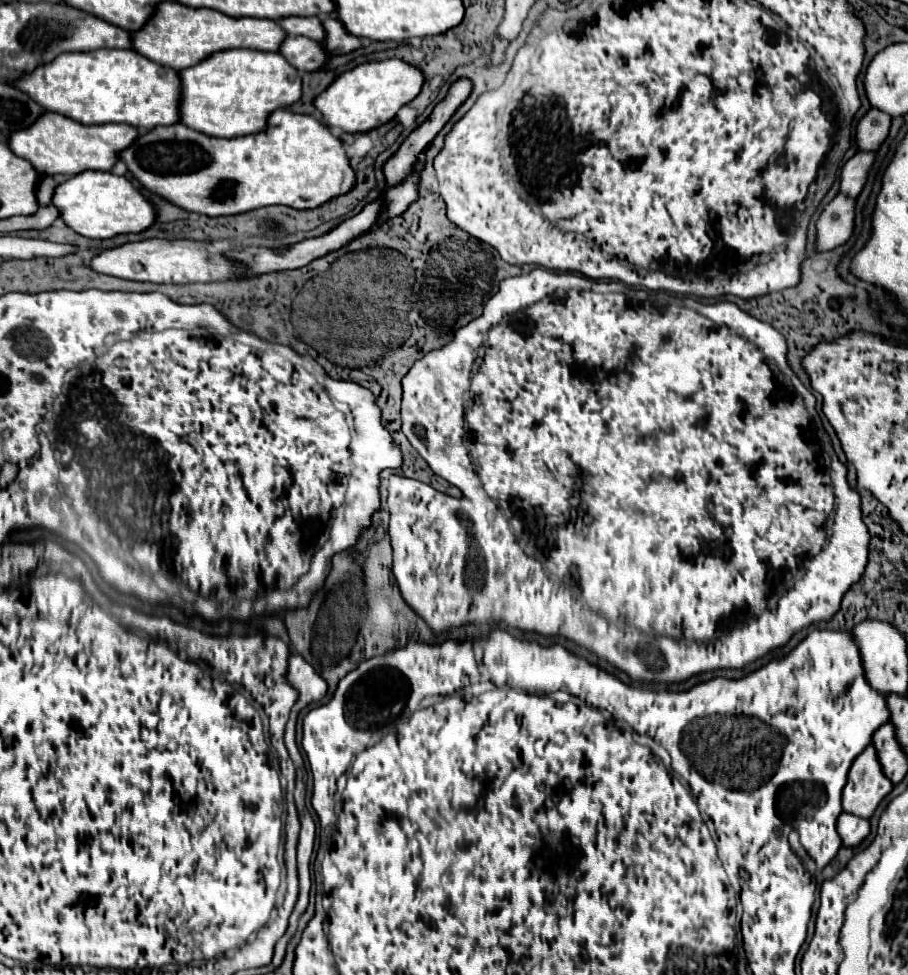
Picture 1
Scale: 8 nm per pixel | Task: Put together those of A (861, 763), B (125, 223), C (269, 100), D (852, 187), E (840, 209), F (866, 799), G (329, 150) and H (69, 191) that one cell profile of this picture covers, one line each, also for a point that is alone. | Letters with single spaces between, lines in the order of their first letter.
A F
B H
C
D
E
G

